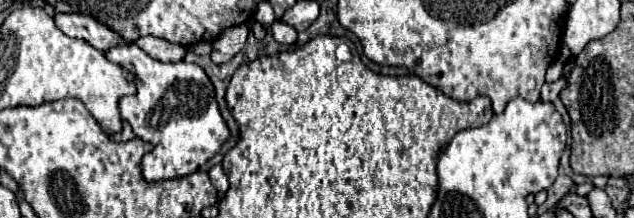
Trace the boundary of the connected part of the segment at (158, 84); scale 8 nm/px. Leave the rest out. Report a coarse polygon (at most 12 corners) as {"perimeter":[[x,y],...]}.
{"perimeter":[[135,43],[105,51],[137,77],[121,117],[155,145],[143,177],[189,175],[229,137],[205,71]]}

